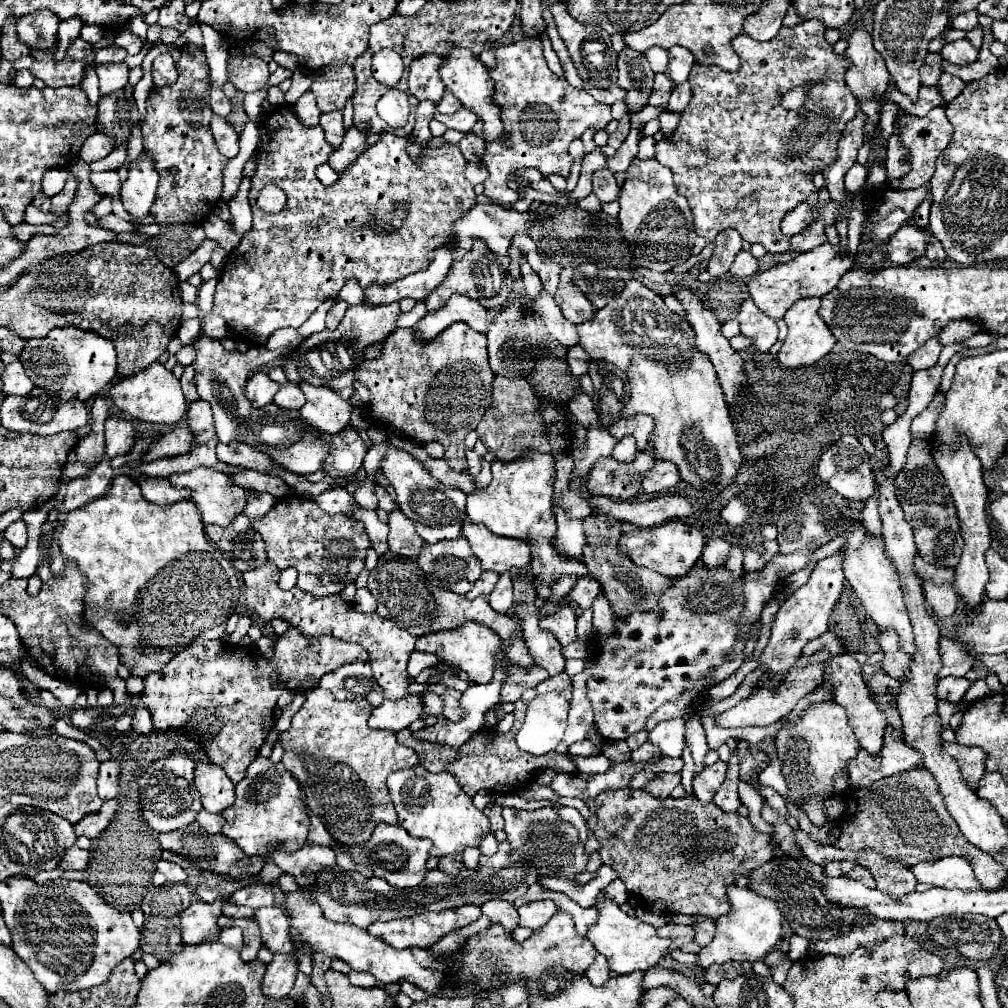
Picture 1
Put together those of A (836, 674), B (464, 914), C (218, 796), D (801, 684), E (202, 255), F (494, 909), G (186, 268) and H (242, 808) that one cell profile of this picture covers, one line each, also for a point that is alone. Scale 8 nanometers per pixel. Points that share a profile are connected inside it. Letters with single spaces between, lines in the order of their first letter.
A
B
C
D
E G
F
H

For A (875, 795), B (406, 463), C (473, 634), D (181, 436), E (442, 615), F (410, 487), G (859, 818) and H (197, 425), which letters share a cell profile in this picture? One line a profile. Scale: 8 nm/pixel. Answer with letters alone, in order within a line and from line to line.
A G
B F
C
D
E
H

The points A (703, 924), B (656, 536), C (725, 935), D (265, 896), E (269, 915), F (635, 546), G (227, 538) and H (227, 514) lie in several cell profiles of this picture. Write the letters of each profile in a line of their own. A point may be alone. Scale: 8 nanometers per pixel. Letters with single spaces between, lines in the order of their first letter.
A
B F
C
D
E
G
H

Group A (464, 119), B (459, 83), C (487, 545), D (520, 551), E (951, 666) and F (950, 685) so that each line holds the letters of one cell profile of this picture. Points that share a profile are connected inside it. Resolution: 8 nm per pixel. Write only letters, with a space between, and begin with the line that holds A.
A
B
C D
E
F

